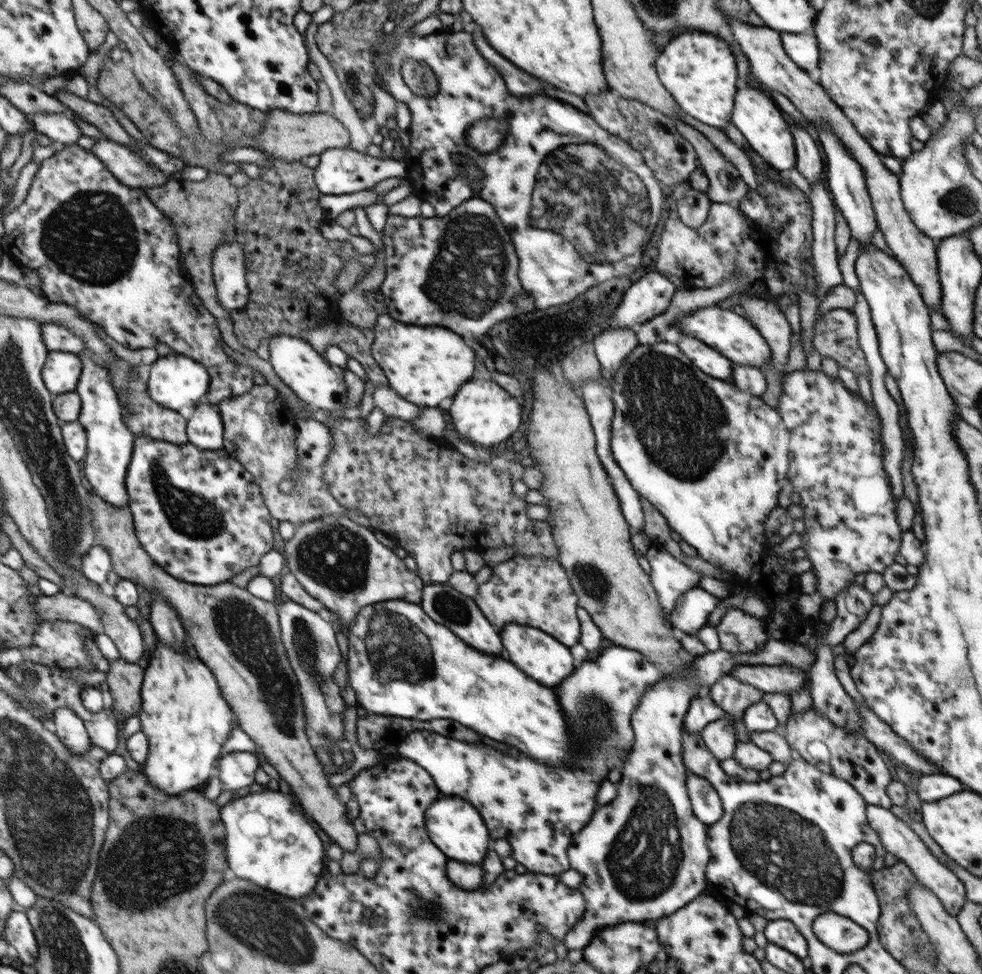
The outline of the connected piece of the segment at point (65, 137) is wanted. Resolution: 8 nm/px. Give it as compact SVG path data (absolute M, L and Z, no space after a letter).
M37 112L30 116L36 132L48 136L53 142L61 142L63 146L76 144L83 135L79 126L67 115L58 112Z

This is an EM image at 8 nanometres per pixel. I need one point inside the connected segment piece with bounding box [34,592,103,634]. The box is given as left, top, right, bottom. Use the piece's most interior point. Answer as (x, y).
(60, 606)

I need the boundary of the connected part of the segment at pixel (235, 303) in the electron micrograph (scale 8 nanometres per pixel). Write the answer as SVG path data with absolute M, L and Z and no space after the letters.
M235 239L218 244L212 261L218 302L229 313L248 304L250 289L241 244Z

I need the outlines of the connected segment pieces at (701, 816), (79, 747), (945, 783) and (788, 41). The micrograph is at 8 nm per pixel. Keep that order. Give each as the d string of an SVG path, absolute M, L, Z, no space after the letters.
M692 773L686 779L692 811L700 822L711 825L722 817L723 808L719 792L701 776Z
M57 708L53 715L55 735L76 755L87 757L92 744L83 719L70 708Z
M936 772L929 775L921 775L915 790L922 802L936 802L946 796L952 796L960 792L963 786L958 779Z
M781 33L782 44L788 56L804 71L817 75L819 70L819 44L813 34Z

